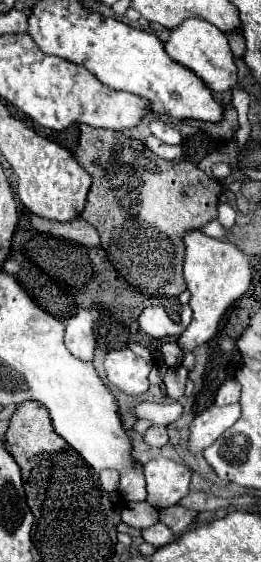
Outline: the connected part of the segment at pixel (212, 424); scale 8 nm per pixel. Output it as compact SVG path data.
M233 403L227 407L211 405L205 413L193 419L191 435L189 435L189 449L195 453L215 443L239 419L239 415L241 415L239 403Z

